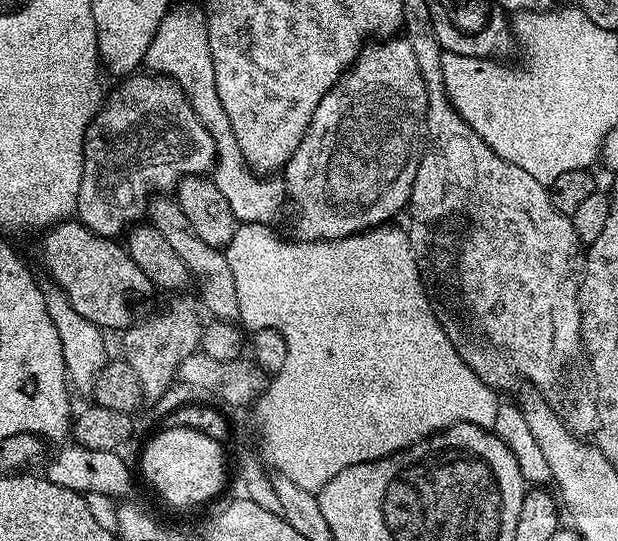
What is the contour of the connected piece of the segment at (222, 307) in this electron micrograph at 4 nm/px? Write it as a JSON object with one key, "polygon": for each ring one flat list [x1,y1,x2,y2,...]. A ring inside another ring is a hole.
{"polygon":[[156,194,148,201,147,215,150,217,150,224,166,238,171,249,185,262,191,272,191,279,195,287,200,290,199,303,204,303,203,311,209,317,235,321,240,315,238,310,238,289,234,286,234,270,230,270,230,262,226,262,223,251,214,246,206,246,198,234,194,234,194,229,190,227,190,222,186,222,186,214,178,206,178,202,168,194]]}

